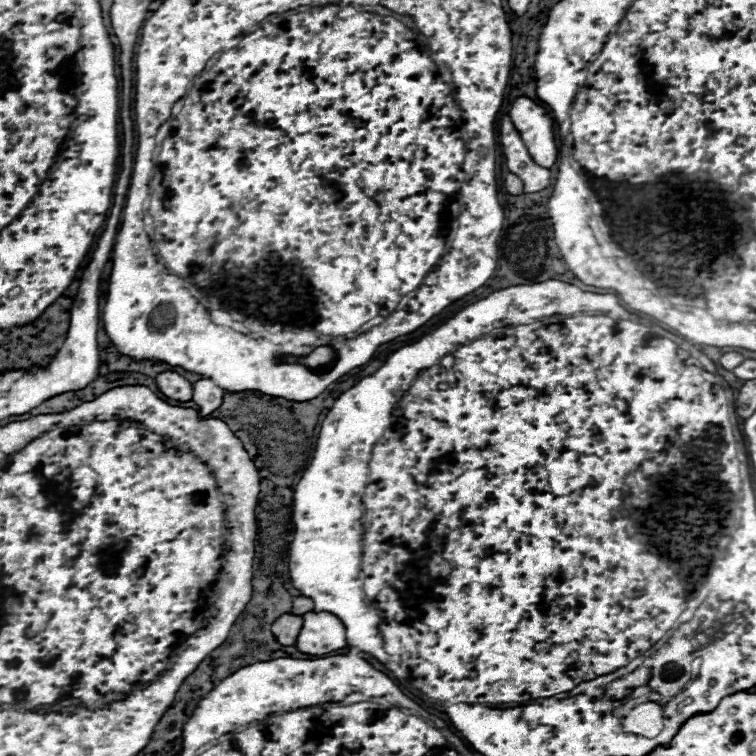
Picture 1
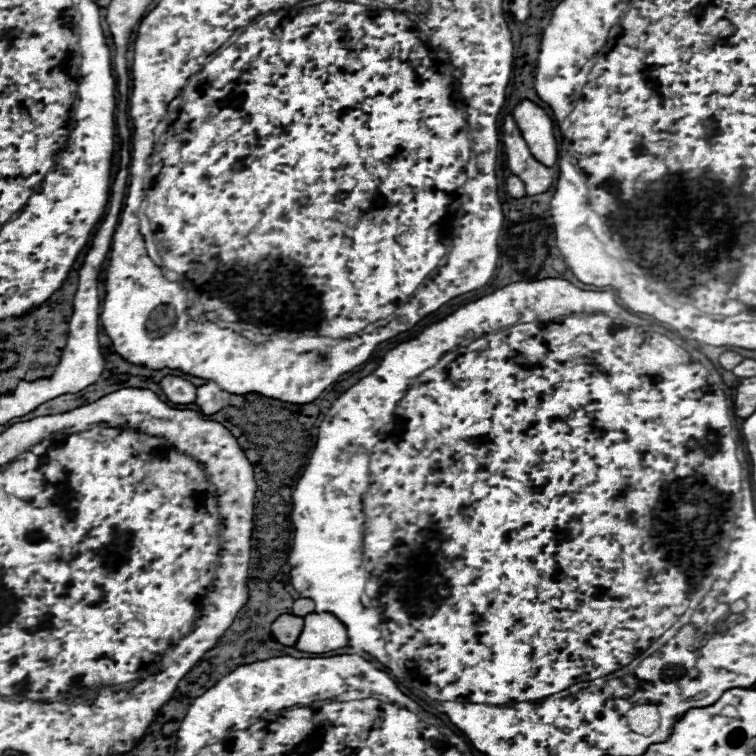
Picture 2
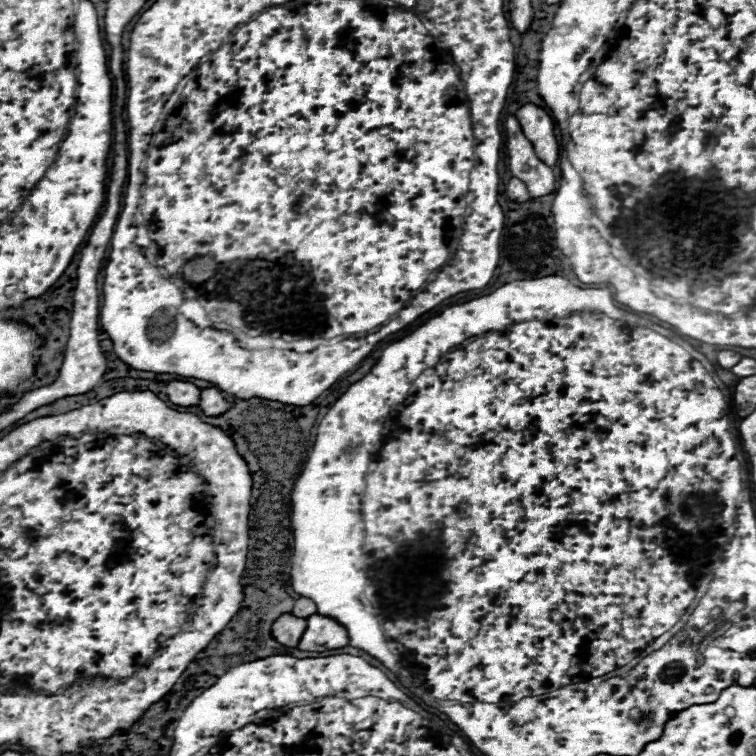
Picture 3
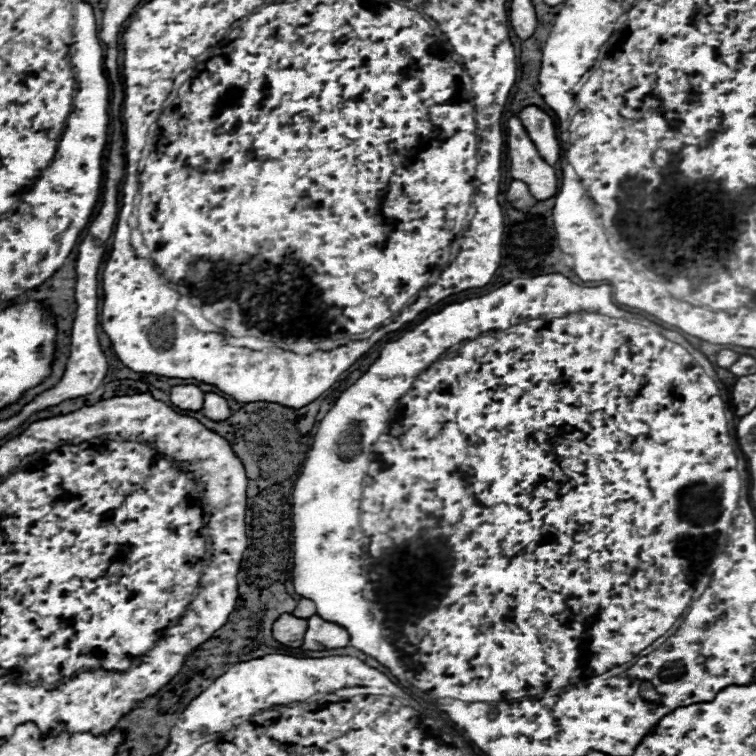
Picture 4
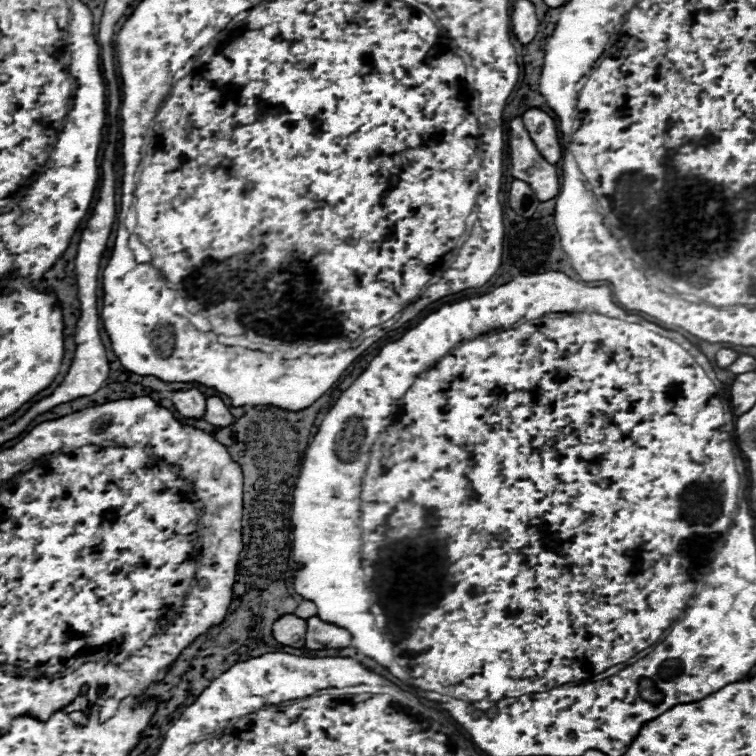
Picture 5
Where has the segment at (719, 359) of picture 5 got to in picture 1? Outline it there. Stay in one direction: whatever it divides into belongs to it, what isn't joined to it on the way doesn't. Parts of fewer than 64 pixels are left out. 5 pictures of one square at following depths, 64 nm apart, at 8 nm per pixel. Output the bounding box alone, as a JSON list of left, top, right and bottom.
[720,352,744,370]

